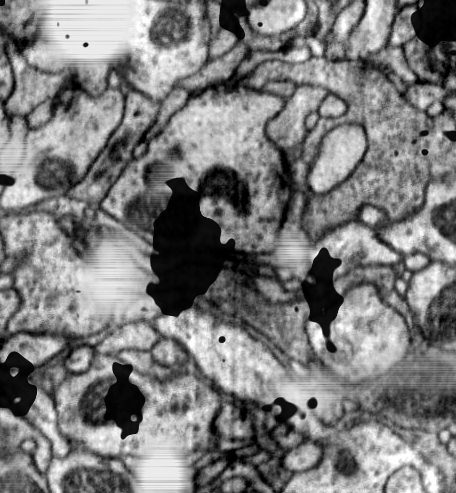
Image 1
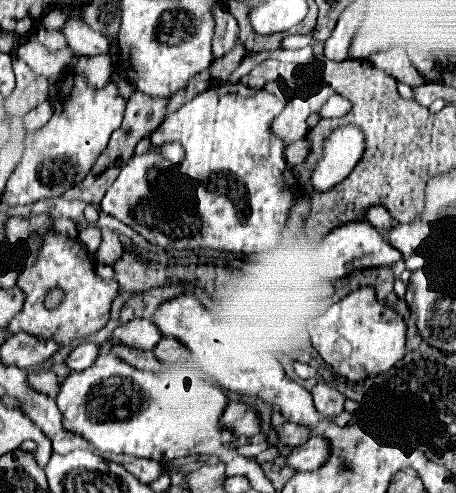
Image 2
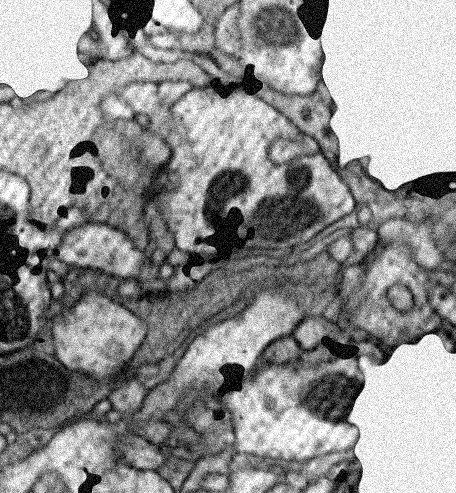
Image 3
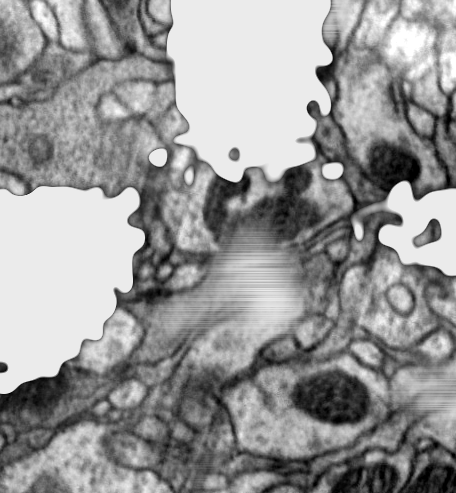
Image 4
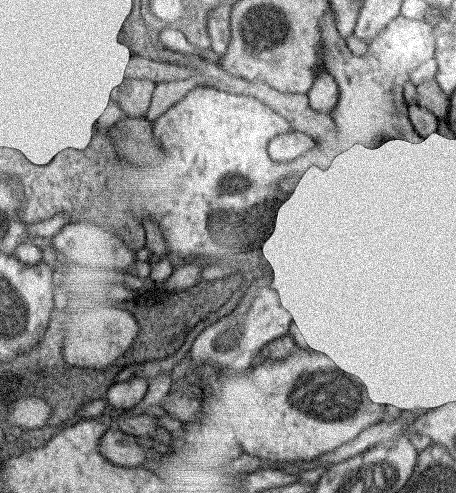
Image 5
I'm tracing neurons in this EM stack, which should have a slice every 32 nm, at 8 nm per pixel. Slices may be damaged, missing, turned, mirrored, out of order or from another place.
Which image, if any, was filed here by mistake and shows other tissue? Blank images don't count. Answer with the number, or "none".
none

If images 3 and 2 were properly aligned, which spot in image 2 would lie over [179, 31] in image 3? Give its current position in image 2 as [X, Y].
[276, 31]

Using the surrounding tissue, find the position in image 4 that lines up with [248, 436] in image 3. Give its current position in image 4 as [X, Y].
[248, 436]

